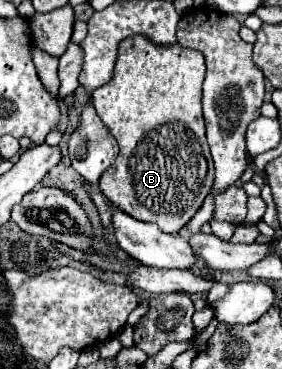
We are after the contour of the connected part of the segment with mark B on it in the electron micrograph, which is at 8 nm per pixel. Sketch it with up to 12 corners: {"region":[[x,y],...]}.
{"region":[[122,41],[100,191],[178,233],[214,183],[202,53]]}

